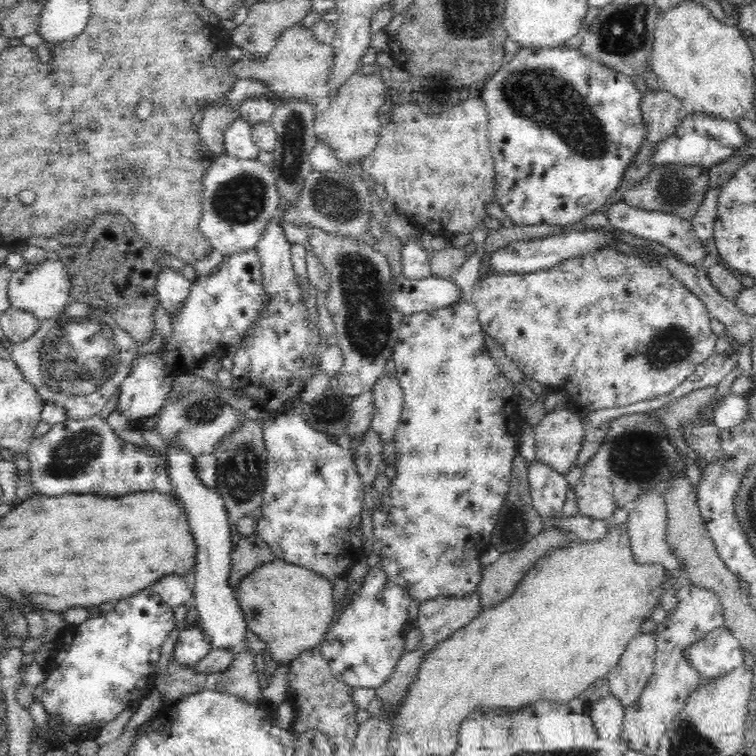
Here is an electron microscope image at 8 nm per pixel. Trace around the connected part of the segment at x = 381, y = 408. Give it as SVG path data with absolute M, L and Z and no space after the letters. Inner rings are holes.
M383 371L372 388L375 411L371 428L379 432L384 443L393 441L405 407L405 389L397 373Z

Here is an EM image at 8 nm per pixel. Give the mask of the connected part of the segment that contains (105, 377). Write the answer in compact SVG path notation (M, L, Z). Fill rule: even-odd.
M70 302L61 315L41 321L30 338L14 343L8 351L24 380L34 387L37 396L45 402L62 405L67 418L79 418L100 412L110 402L112 395L120 390L121 384L129 377L133 362L138 358L136 350L140 346L142 343L134 339L130 332L118 328L110 314L102 310L94 312L94 308L88 304Z

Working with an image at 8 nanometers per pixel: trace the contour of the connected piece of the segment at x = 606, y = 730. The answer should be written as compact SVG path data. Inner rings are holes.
M609 693L605 698L589 703L590 716L599 735L612 741L621 740L621 730L625 720L625 706L623 702Z

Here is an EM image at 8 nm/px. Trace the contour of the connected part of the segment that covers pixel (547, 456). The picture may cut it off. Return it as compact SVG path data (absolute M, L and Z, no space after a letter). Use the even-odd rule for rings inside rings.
M567 408L552 411L537 424L535 430L535 458L551 466L562 475L576 466L585 433L580 419Z

